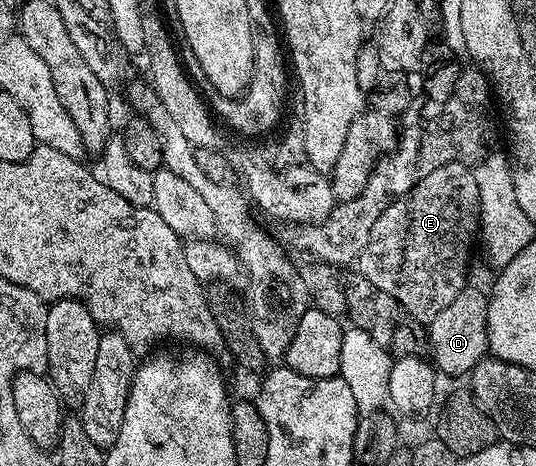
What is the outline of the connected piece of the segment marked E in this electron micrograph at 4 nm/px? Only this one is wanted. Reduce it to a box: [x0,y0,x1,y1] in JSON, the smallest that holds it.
[358,162,480,324]

